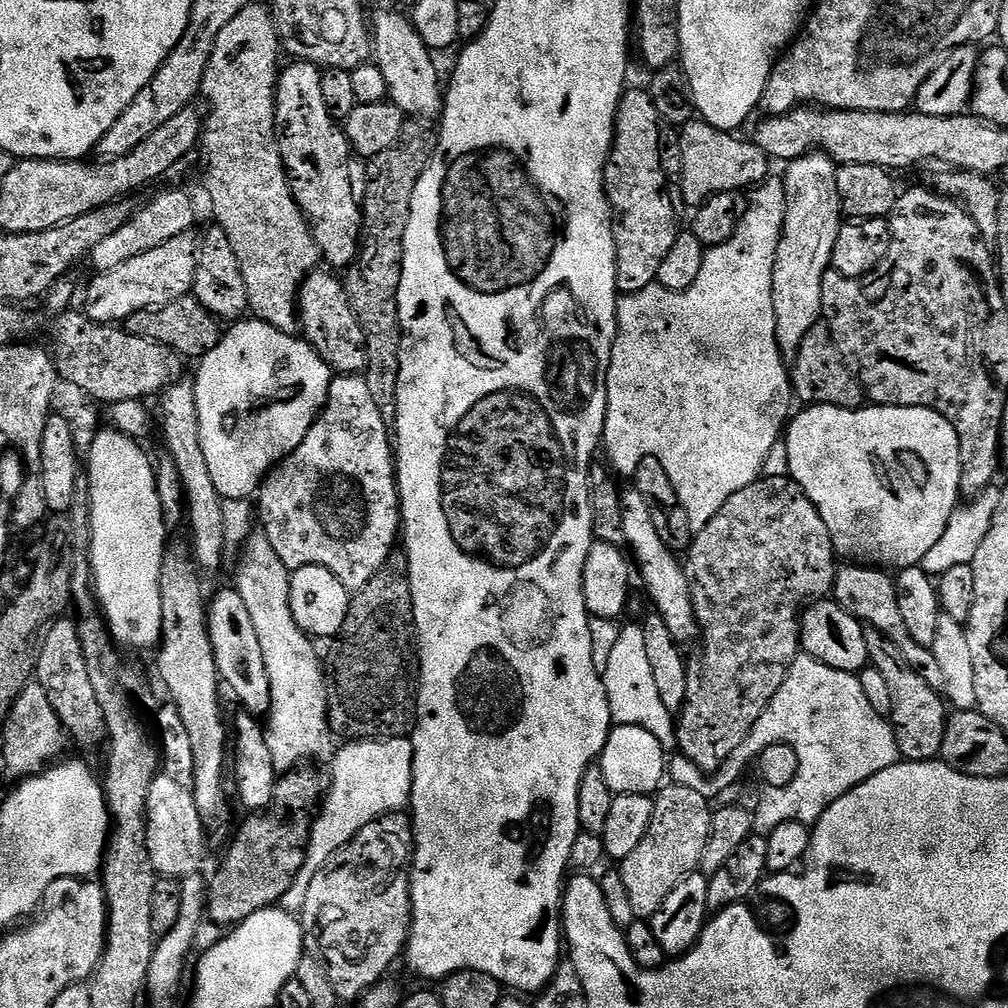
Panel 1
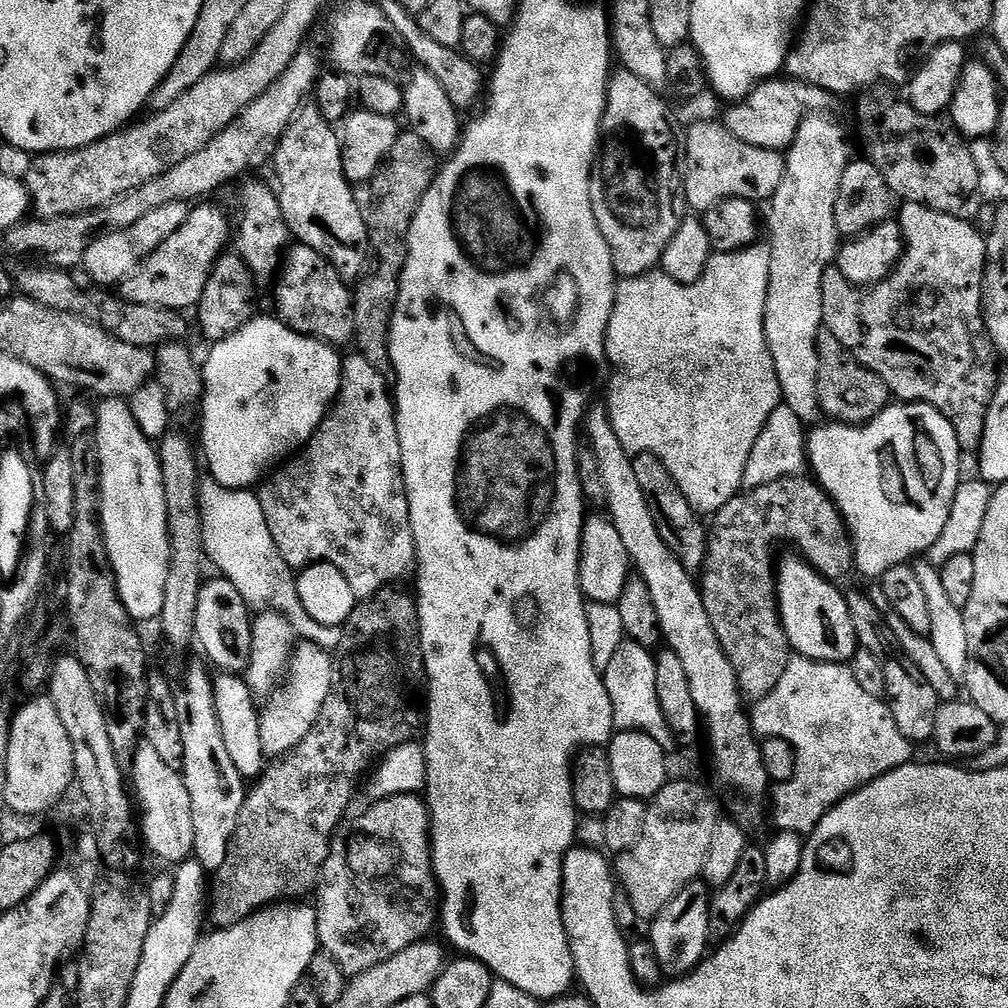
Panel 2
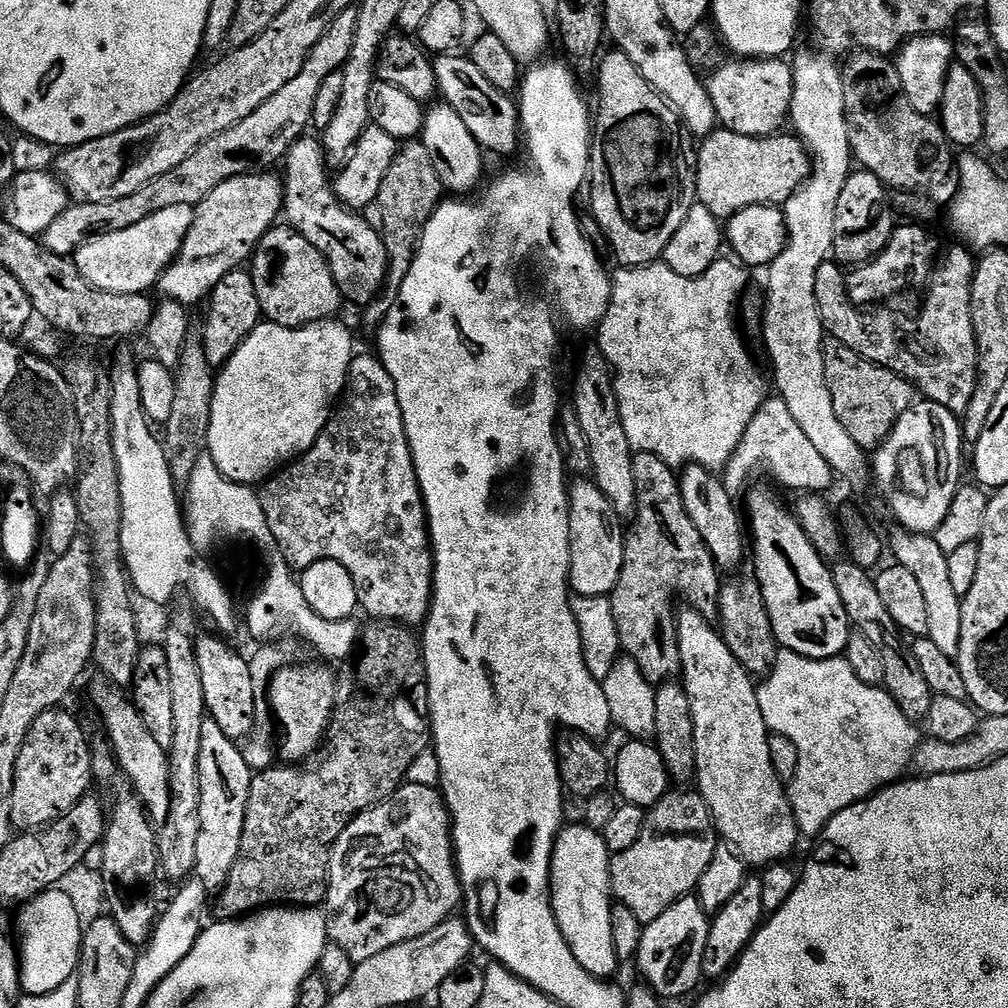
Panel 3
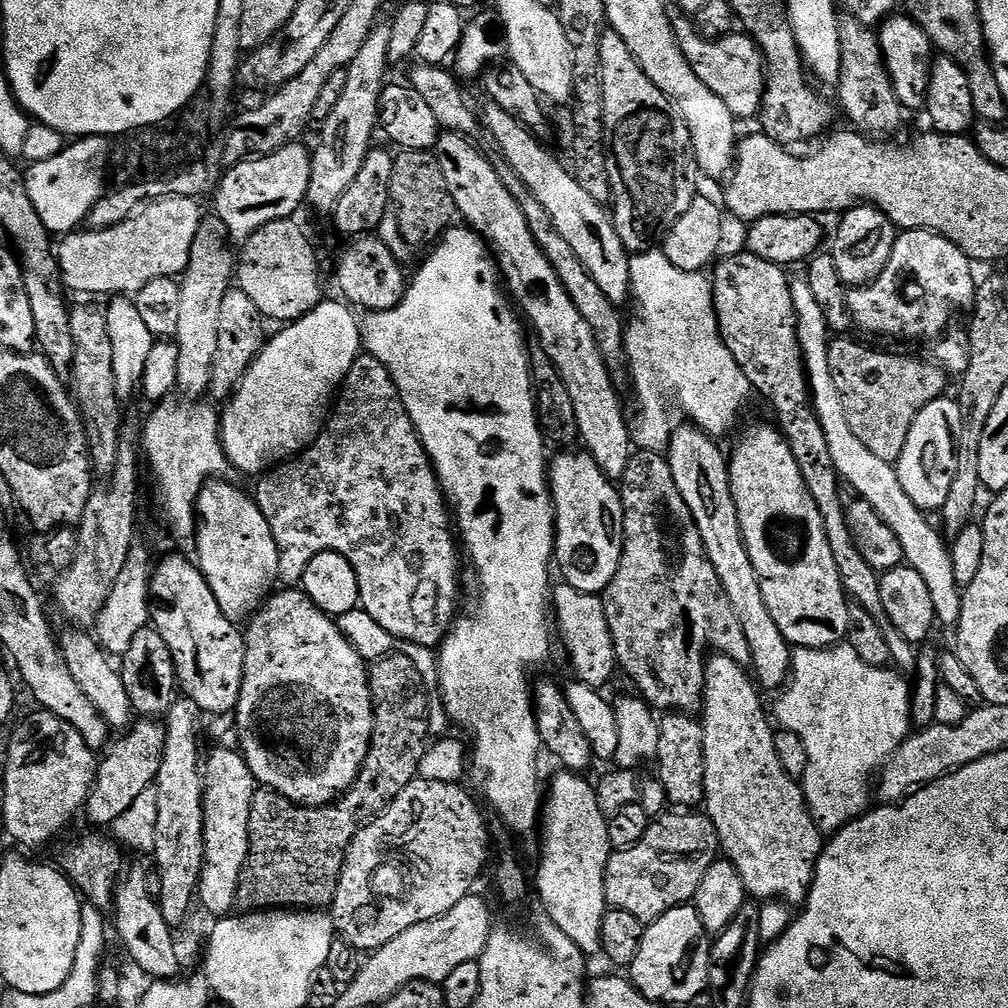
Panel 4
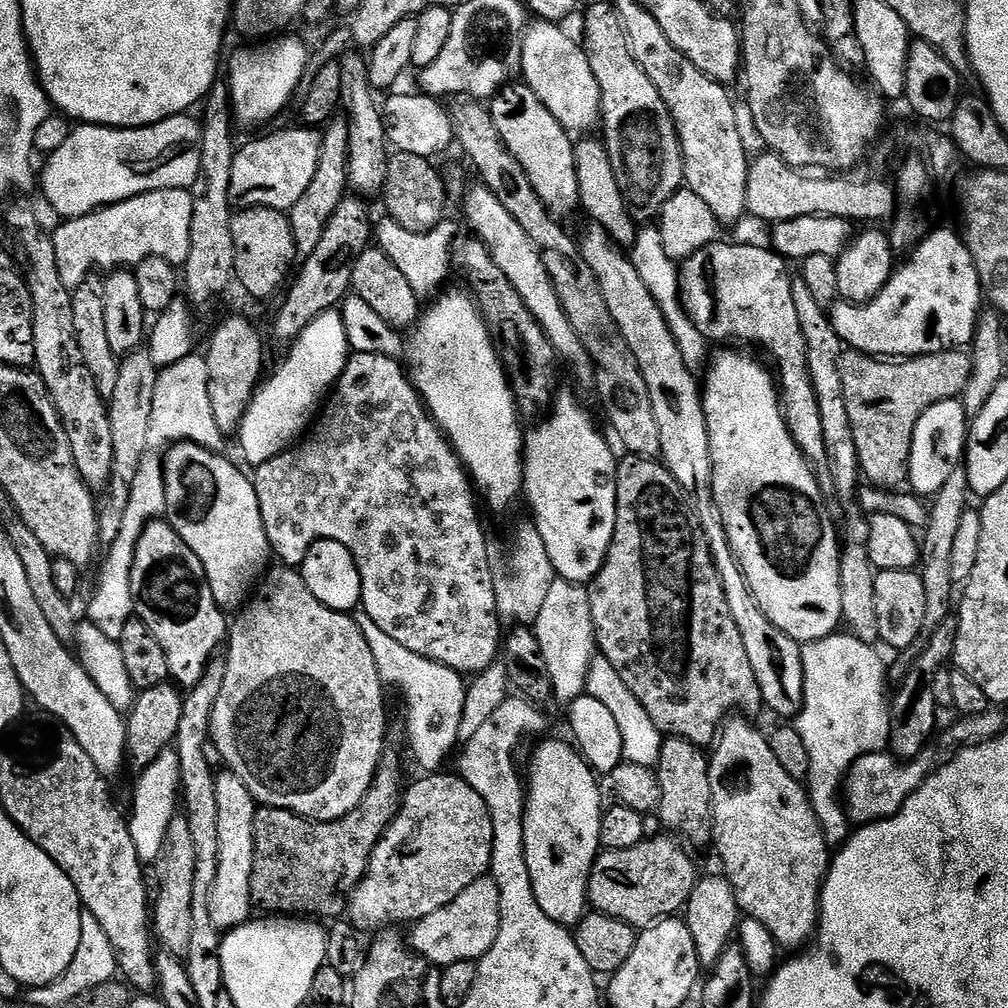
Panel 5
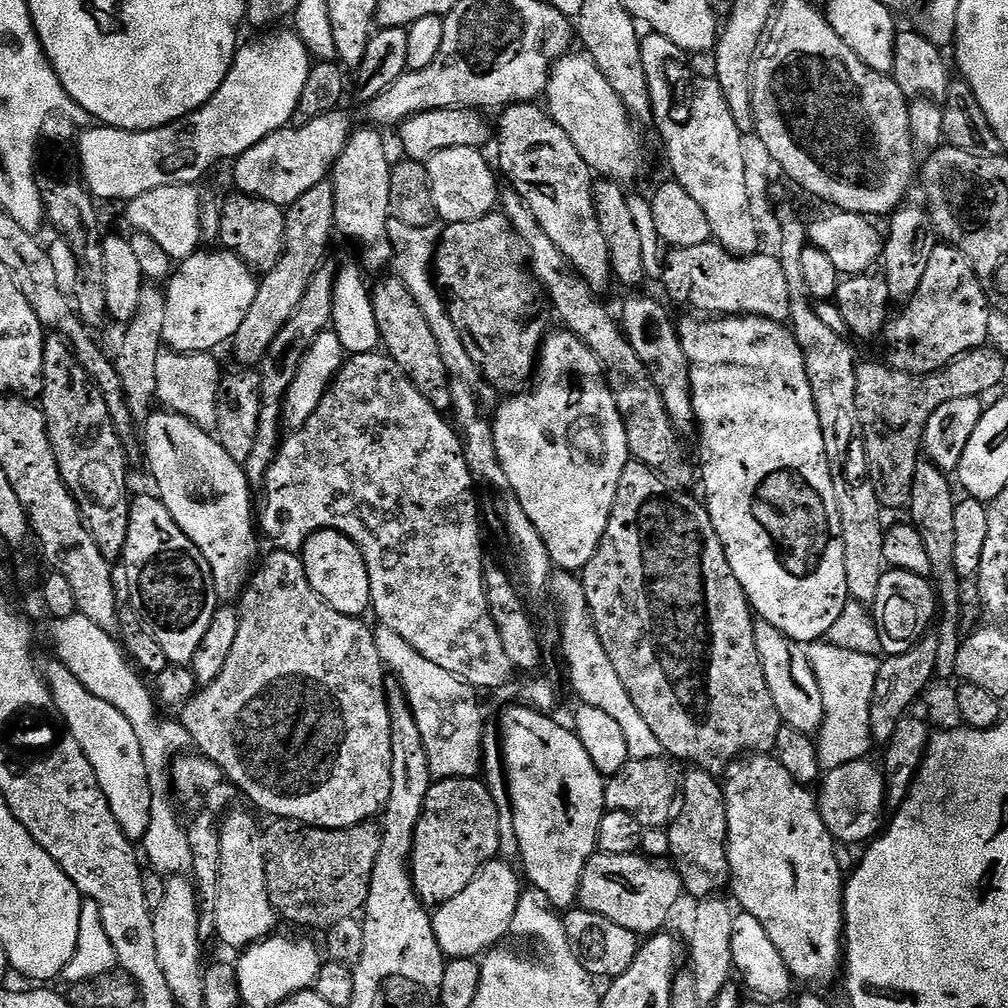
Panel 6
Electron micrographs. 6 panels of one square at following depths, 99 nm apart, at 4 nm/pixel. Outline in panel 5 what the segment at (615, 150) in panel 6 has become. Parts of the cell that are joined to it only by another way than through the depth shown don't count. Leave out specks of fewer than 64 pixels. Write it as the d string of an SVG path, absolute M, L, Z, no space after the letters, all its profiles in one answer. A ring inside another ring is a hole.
M554 22L529 23L524 38L520 42L520 72L523 83L528 84L530 90L534 90L534 94L538 94L538 98L542 98L542 106L546 106L546 110L550 110L550 114L558 119L564 129L570 134L584 134L587 133L584 131L594 127L595 124L597 127L601 119L601 91L598 89L597 79L590 69L588 54L584 51L583 45L561 28L563 28L561 25Z

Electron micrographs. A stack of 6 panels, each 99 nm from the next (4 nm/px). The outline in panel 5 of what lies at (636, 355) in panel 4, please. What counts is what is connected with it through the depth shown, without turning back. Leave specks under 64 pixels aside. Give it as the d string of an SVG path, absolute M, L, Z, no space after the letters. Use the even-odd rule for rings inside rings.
M641 227L636 233L636 241L630 250L630 255L634 270L638 270L638 275L642 278L642 282L646 282L646 290L650 290L650 294L654 294L654 302L658 302L658 306L662 310L662 314L666 318L666 322L682 350L682 358L686 358L688 364L699 366L704 360L706 341L704 335L696 328L696 323L684 311L684 305L680 302L678 264L677 261L668 257L666 250L663 249L662 234L659 227Z

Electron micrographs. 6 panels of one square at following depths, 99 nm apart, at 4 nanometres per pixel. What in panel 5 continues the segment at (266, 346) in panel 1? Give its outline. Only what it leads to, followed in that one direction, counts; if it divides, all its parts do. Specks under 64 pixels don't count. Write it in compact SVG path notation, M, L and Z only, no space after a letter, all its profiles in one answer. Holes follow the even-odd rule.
M333 310L314 318L287 352L288 357L277 366L276 373L269 375L256 389L256 397L240 424L240 448L252 466L281 456L309 431L322 401L333 391L350 355L343 315Z

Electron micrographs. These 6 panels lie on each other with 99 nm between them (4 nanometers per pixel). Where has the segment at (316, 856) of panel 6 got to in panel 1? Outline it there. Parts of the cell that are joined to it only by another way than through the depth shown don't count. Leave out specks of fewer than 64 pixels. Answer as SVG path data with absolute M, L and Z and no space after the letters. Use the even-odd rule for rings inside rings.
M397 550L393 552L391 558L382 566L382 570L378 570L378 574L374 574L374 578L370 578L370 582L366 582L366 586L362 586L360 592L355 593L348 601L348 613L346 614L346 622L342 622L342 630L331 641L332 649L329 650L328 656L326 652L326 680L328 690L328 726L333 733L336 732L345 741L354 740L378 740L389 736L408 736L416 727L416 705L418 703L418 693L420 690L420 666L418 663L418 648L414 643L414 602L412 601L412 587L408 581L408 557L403 551ZM293 770L281 775L276 782L276 793L272 804L263 814L252 814L248 821L236 832L220 869L215 878L209 883L206 903L206 916L213 924L235 926L241 924L250 914L263 908L279 905L284 895L294 886L298 874L304 868L304 853L308 851L308 835L312 833L314 813L322 800L322 784L316 781L312 772Z

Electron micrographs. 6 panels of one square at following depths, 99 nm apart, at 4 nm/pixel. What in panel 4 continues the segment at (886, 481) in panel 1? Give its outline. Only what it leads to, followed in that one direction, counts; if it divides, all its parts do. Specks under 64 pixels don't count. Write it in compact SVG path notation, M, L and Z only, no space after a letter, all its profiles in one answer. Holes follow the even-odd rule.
M948 399L930 402L930 406L914 418L910 434L906 434L906 446L902 446L902 454L894 465L902 490L906 490L906 494L910 494L910 502L922 510L943 508L946 494L950 492L950 482L954 482L956 435L958 430L962 430L962 414L959 403Z

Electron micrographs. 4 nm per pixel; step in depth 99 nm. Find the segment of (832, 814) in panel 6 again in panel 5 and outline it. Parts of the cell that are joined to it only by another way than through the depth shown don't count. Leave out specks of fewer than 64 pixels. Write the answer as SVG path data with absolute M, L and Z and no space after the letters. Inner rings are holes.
M989 710L957 719L957 724L952 724L945 732L943 729L939 733L934 746L922 749L913 760L907 762L896 759L887 751L871 752L858 758L858 762L854 762L854 766L848 771L842 789L844 810L849 821L853 825L863 826L898 814L904 803L924 785L928 776L949 759L950 754L961 748L971 748L974 744L984 744L1005 731L1004 716L1000 712L1003 711Z

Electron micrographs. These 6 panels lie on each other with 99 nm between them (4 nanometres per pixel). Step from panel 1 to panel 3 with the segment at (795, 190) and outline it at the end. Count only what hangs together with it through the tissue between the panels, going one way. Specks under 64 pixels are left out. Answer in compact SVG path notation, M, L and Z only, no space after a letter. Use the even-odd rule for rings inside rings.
M809 48L802 49L800 53L797 51L790 60L790 124L796 127L793 128L795 135L799 136L812 157L812 173L782 206L788 227L788 245L766 269L768 308L766 304L762 312L764 344L776 371L775 391L794 414L811 445L822 454L841 481L844 479L856 488L864 488L870 484L870 456L858 446L858 442L854 442L854 438L850 438L850 434L846 434L846 426L842 426L842 422L838 422L838 414L834 414L834 398L830 398L830 390L826 386L826 333L814 284L818 266L832 256L834 210L838 206L838 194L842 194L842 186L846 186L846 178L854 171L854 157L844 113L846 98L841 65L833 57Z

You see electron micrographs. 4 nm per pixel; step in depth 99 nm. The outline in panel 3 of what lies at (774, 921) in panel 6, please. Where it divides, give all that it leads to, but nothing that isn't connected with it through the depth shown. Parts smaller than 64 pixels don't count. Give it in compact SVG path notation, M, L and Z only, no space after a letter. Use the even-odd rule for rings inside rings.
M691 606L685 609L684 613L681 611L676 617L676 633L682 683L690 698L690 713L694 720L694 780L700 783L700 797L710 810L717 833L735 847L745 864L763 870L787 861L787 856L795 850L796 843L801 843L802 837L796 825L794 810L788 801L785 781L777 778L774 762L770 762L770 733L762 718L762 706L758 706L758 684L752 673L742 666L742 662L734 658L730 646L714 627L713 621Z

